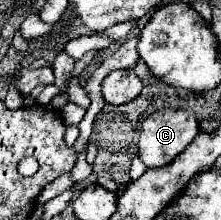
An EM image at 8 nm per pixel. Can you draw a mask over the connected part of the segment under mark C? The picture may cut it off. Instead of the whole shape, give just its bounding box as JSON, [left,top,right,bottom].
[139,110,199,168]

